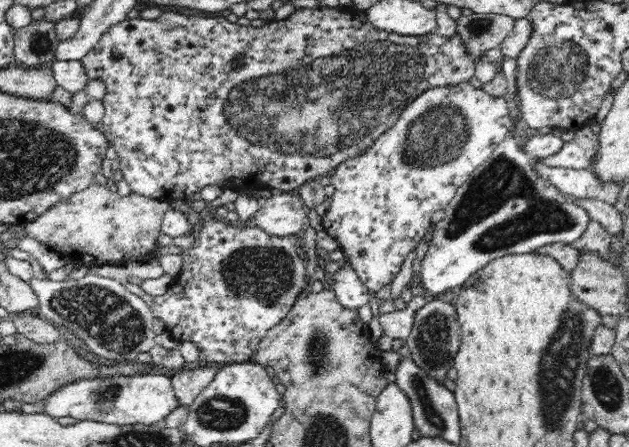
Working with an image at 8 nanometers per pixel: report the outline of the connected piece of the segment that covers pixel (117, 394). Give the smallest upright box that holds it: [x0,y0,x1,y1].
[46,374,178,424]

